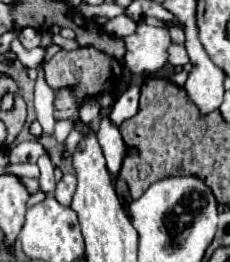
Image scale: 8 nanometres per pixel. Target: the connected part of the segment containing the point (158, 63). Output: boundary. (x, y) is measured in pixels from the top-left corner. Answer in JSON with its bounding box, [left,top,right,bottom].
[123,22,171,74]

